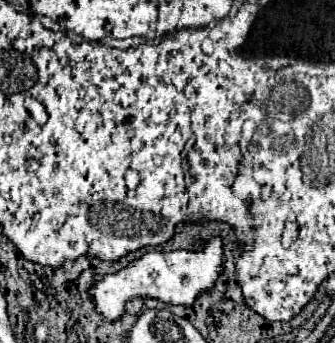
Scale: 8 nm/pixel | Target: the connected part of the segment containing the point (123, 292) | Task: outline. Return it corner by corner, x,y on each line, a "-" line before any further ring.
212,239
202,253
188,251
172,251
172,253
156,253
150,251
142,255
138,261
128,265
124,271
114,275
96,277
90,295
94,295
96,311
106,319
114,321
122,315
126,303
136,297
156,297
164,303
172,305
190,305
200,293
208,291
222,271
222,243
220,239

